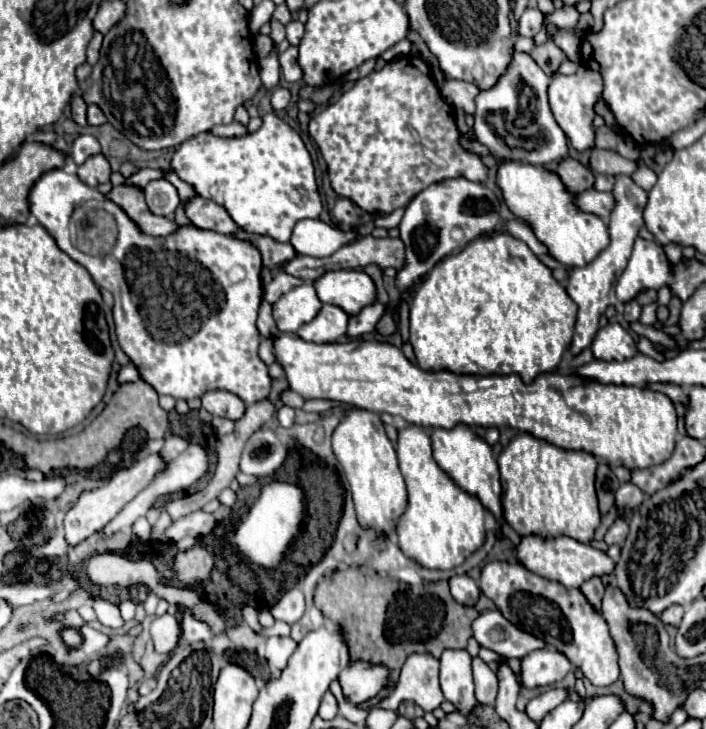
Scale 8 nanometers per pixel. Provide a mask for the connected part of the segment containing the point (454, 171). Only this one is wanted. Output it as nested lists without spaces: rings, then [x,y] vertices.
[[[416,54],[392,60],[382,70],[374,70],[366,78],[360,78],[340,96],[338,102],[330,104],[324,112],[314,116],[308,130],[328,164],[334,192],[354,200],[370,214],[388,214],[396,208],[404,208],[432,182],[458,176],[472,182],[486,180],[486,166],[482,160],[458,146],[460,132],[456,128],[456,114],[442,100],[426,62]]]

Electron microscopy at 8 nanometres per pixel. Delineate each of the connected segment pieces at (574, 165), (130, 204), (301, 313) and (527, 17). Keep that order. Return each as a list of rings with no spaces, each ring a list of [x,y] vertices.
[[[564,158],[556,168],[556,174],[564,180],[566,188],[574,194],[580,194],[594,186],[594,172],[574,158]]]
[[[114,186],[108,194],[108,200],[112,200],[114,204],[118,204],[122,210],[126,210],[126,214],[130,216],[130,220],[144,232],[150,236],[168,236],[172,232],[176,232],[176,224],[172,220],[166,220],[162,216],[154,216],[146,202],[144,202],[144,192],[140,188],[134,186]]]
[[[310,282],[300,288],[292,288],[292,292],[284,294],[276,304],[272,304],[272,314],[280,332],[296,332],[302,324],[314,320],[320,312],[322,302],[316,296],[316,290]]]
[[[526,8],[524,14],[520,16],[520,34],[528,38],[534,36],[540,30],[542,20],[544,20],[544,14],[538,8]]]

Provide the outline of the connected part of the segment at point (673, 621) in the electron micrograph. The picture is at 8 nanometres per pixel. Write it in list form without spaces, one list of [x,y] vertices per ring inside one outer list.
[[[674,604],[674,606],[670,606],[670,608],[666,608],[666,610],[662,612],[660,620],[662,620],[664,624],[668,624],[668,626],[678,626],[680,620],[682,620],[682,616],[684,616],[684,608],[678,606],[678,604]]]

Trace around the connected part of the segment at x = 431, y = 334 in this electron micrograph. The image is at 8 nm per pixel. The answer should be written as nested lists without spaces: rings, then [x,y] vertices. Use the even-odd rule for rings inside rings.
[[[498,232],[498,234],[480,234],[476,240],[472,240],[464,250],[460,250],[458,254],[450,254],[446,258],[442,258],[422,280],[422,284],[418,286],[418,290],[412,296],[410,302],[410,344],[414,348],[416,354],[416,362],[420,368],[424,370],[450,370],[456,374],[520,374],[520,378],[524,382],[532,382],[540,372],[554,372],[564,356],[564,352],[568,350],[572,336],[574,336],[574,322],[576,322],[576,312],[578,306],[576,302],[568,296],[568,292],[564,290],[564,286],[560,282],[556,282],[556,278],[552,276],[552,270],[546,268],[538,256],[526,246],[526,242],[510,236],[508,232]]]

